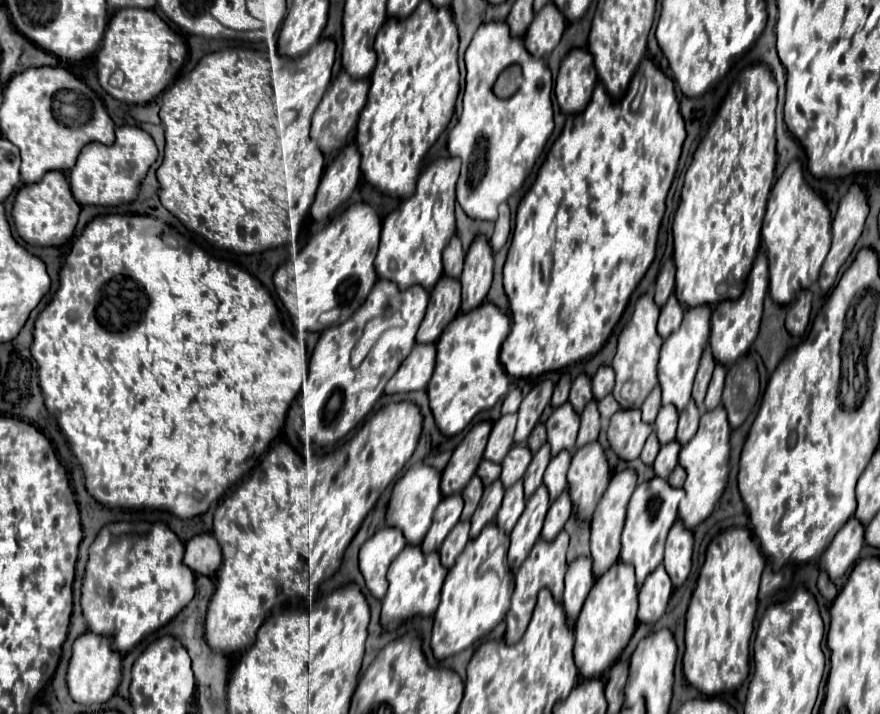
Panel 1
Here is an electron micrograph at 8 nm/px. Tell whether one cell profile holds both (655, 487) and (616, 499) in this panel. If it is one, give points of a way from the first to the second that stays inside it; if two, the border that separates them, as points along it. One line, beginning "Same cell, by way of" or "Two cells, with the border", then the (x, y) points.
Two cells, with the border (619, 559), (619, 555), (621, 552), (621, 533), (625, 524), (627, 505), (630, 501), (630, 498), (632, 497), (633, 491), (636, 489), (637, 483)

